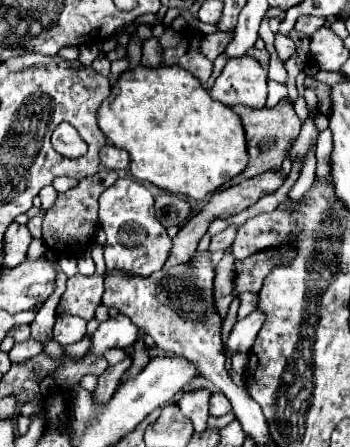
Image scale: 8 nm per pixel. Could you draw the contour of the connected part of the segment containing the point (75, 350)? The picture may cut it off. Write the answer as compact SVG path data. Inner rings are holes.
M82 339L82 341L78 341L76 345L68 345L68 347L64 347L64 355L68 355L68 359L72 357L82 357L84 353L86 353L86 349L88 349L88 345L90 345L90 339Z

